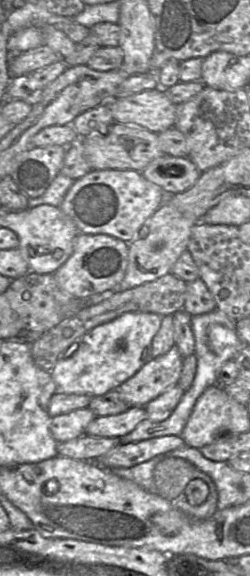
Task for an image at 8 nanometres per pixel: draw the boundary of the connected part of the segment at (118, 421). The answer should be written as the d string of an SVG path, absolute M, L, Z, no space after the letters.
M130 407L117 415L96 417L89 423L84 434L102 438L121 438L131 433L145 419L147 417L143 407Z

